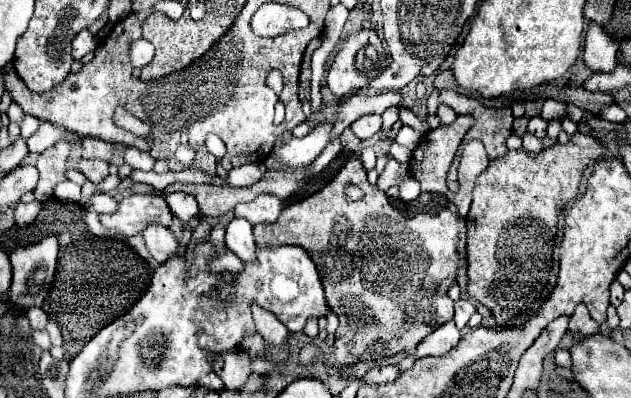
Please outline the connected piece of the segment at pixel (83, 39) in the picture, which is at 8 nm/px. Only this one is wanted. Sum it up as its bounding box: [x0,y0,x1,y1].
[72,31,96,59]

